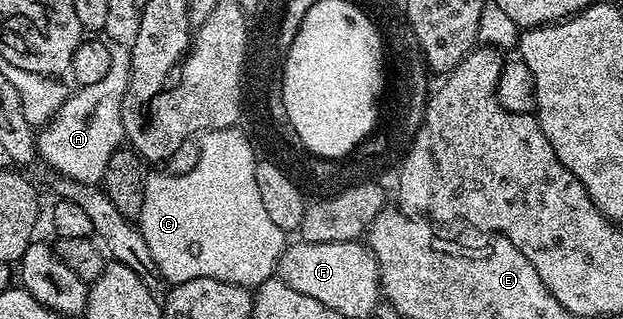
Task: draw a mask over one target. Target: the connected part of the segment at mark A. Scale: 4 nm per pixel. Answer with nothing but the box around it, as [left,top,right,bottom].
[36,77,127,184]

